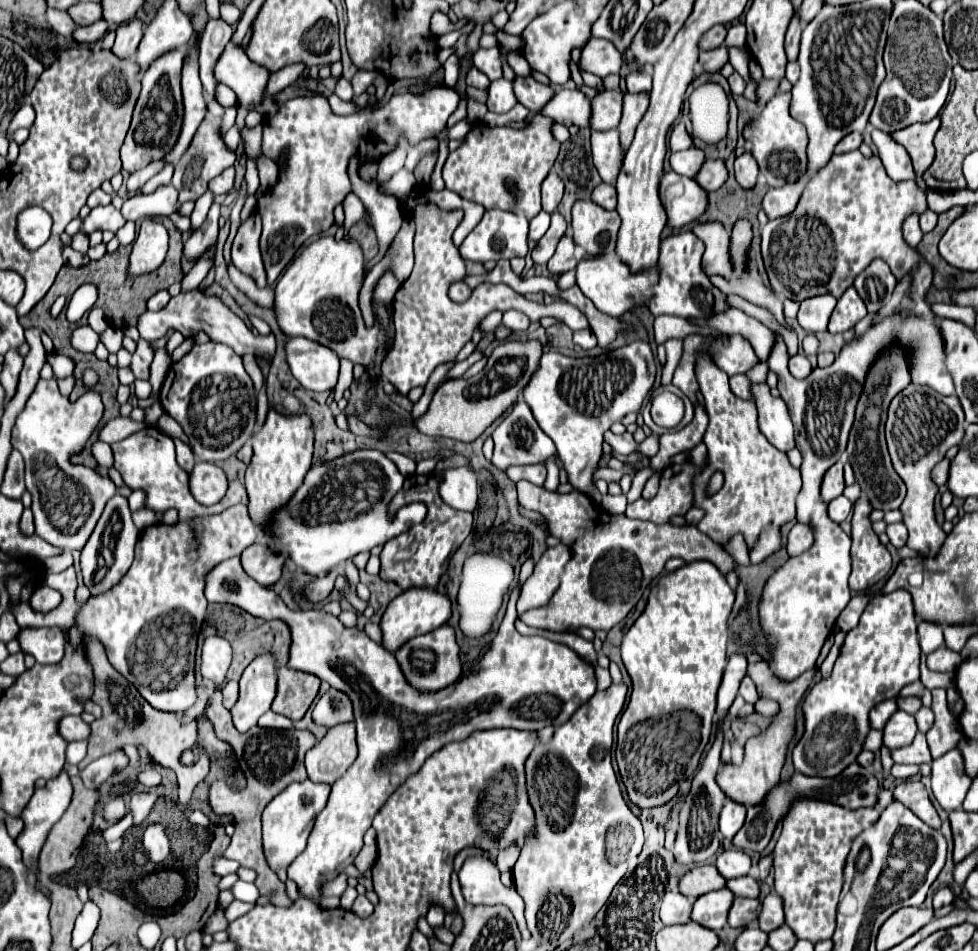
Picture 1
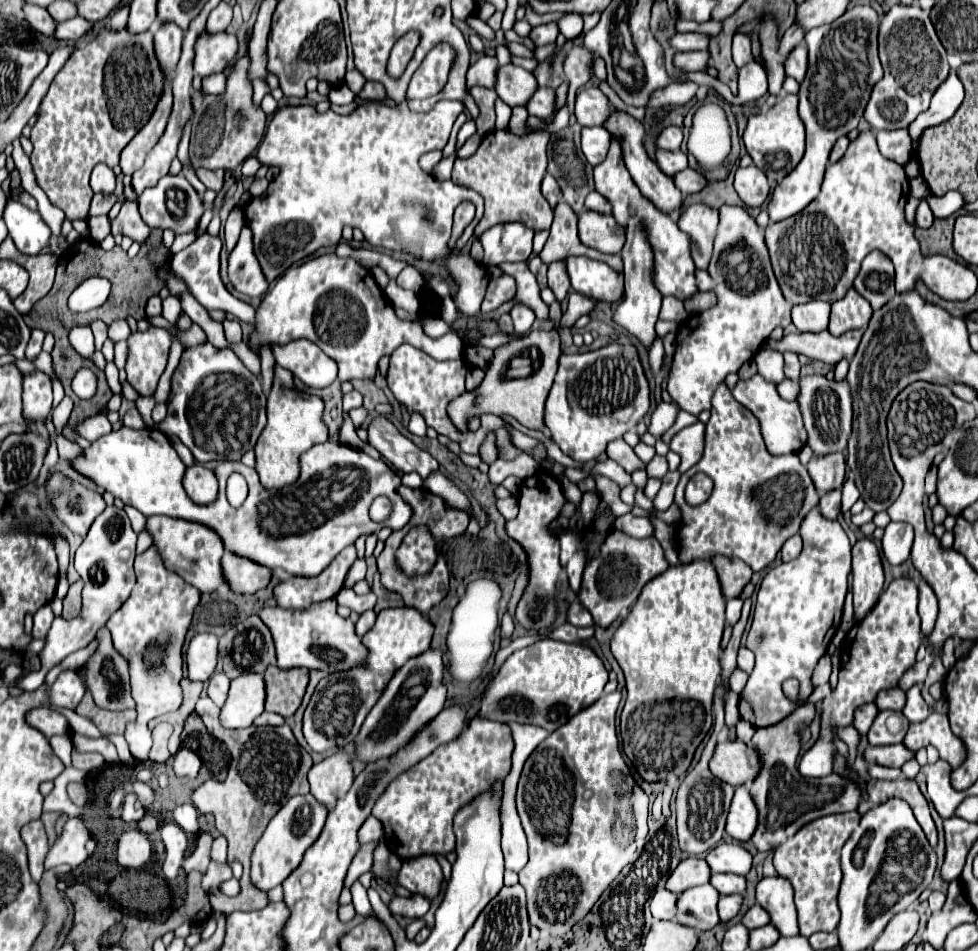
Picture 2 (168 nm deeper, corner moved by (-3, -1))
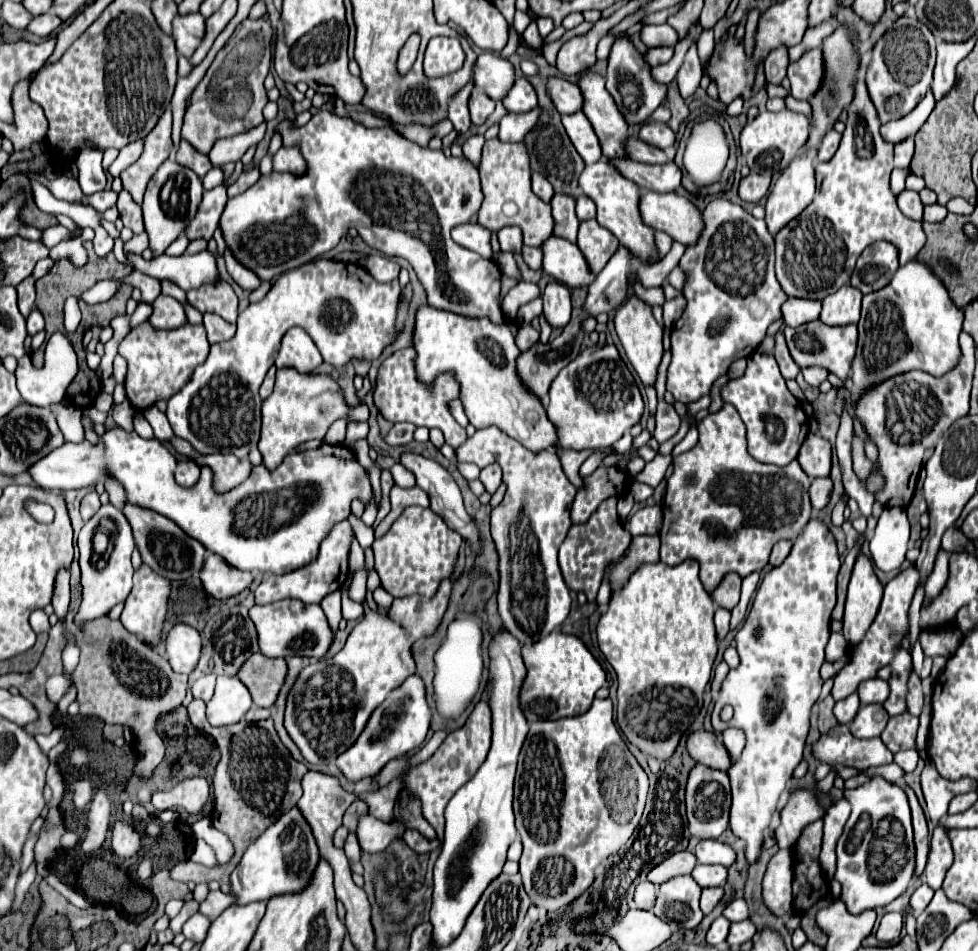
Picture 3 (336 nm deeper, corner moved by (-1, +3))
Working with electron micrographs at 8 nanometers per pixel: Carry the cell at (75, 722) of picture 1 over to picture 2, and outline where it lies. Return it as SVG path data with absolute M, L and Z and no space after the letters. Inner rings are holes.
M32 709L28 715L26 715L26 721L30 725L34 725L38 731L42 731L46 737L54 737L54 735L66 735L70 737L72 735L72 729L70 729L70 723L68 719L54 711L54 709Z

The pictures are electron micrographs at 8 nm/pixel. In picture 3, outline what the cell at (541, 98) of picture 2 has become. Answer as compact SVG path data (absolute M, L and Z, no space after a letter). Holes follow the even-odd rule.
M518 77L514 81L512 89L502 99L502 105L506 107L508 113L526 113L538 105L536 93L534 93L532 85L526 81L526 77Z

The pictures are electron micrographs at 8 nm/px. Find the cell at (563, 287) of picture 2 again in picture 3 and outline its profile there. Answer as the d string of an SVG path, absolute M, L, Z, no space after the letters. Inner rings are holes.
M550 281L544 295L544 319L550 323L552 329L556 327L564 327L570 321L570 293L564 285Z

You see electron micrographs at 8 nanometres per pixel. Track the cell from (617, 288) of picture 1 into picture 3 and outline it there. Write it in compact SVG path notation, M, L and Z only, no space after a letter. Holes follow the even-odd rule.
M552 235L540 245L540 249L544 253L542 271L554 281L566 287L588 287L592 283L588 263L576 243Z

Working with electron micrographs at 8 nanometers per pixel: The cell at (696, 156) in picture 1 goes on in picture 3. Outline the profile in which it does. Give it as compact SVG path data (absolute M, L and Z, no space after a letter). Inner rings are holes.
M628 137L626 139L626 155L634 161L640 161L640 163L666 163L668 157L664 151L640 141L638 137Z

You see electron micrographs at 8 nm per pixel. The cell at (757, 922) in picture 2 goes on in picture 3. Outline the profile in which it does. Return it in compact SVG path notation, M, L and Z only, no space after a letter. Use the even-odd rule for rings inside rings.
M734 899L726 905L726 909L722 911L722 915L728 919L728 921L744 921L748 919L748 907L746 907L746 901L744 899Z

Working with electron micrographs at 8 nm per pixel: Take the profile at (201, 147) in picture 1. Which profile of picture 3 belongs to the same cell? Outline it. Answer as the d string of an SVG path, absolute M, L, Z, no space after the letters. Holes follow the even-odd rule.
M268 15L260 19L244 19L218 51L216 59L208 67L204 79L192 93L190 105L186 107L182 137L200 153L208 155L214 141L236 133L250 131L264 121L262 109L268 103L264 79L272 63L272 41L274 29Z

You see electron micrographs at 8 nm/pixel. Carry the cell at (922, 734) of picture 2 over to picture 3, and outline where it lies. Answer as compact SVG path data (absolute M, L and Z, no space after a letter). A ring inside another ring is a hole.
M900 713L888 719L888 727L884 727L880 739L892 753L898 753L902 749L912 749L916 741L916 729L918 729L918 717L912 717L910 713Z

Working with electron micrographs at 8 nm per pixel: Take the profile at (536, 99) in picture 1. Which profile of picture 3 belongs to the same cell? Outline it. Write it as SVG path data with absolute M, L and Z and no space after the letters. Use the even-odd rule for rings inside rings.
M482 53L472 67L472 81L474 87L482 89L492 101L498 103L514 83L514 67L502 57Z

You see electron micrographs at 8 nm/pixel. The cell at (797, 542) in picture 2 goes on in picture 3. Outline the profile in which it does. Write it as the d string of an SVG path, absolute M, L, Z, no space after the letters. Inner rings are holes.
M780 541L780 543L776 543L774 547L772 547L772 553L770 553L770 565L772 567L776 567L776 565L780 565L784 559L786 559L786 555L790 553L790 547L792 547L792 543L790 541Z

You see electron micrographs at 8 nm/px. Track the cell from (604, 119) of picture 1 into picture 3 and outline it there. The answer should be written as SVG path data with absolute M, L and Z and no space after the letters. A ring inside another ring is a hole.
M548 77L546 93L550 95L558 113L576 113L582 109L582 93L578 85L564 77Z

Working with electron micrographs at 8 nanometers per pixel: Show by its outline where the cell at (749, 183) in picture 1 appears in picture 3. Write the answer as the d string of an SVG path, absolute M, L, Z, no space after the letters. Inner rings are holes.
M750 173L748 177L744 177L740 181L738 193L740 193L742 201L758 203L768 193L768 187L770 187L770 177L762 177L758 173Z

